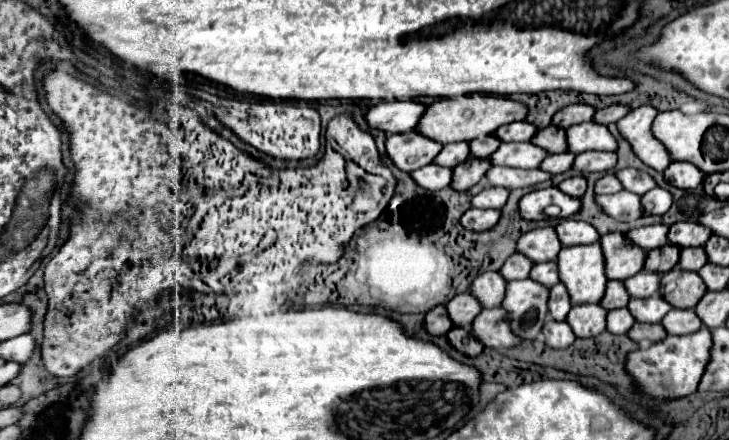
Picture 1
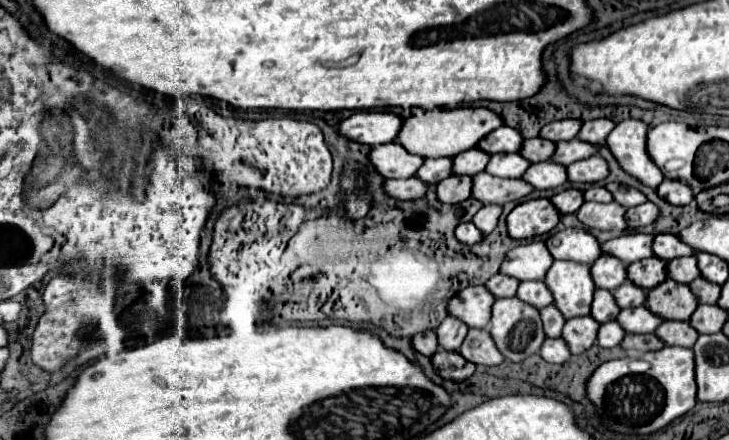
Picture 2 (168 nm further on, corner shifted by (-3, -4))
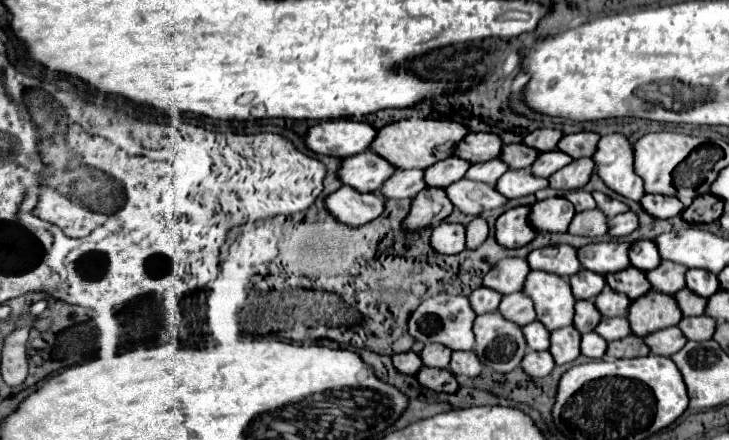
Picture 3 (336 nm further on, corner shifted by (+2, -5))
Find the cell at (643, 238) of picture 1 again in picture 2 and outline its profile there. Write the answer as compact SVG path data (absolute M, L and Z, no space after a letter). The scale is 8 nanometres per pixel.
M627 233L627 235L621 235L621 237L601 243L601 253L613 255L619 261L623 261L625 265L631 265L635 261L653 257L651 245L653 245L653 235Z

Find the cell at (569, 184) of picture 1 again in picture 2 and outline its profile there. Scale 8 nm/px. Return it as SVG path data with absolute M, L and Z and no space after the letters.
M567 189L567 191L561 191L555 197L551 197L551 203L555 205L555 209L561 215L571 215L571 213L579 211L579 207L583 205L583 193L579 189Z

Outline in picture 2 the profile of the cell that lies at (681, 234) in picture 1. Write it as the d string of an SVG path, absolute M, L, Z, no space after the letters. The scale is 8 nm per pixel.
M663 233L663 235L655 235L655 239L653 239L653 255L663 261L671 261L677 257L691 255L691 251L675 235Z

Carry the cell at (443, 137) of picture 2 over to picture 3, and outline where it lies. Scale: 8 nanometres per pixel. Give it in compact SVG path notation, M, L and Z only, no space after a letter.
M412 118L412 120L400 120L394 124L388 124L378 130L376 140L372 142L372 150L392 162L400 170L408 168L428 168L436 164L438 160L444 160L454 154L456 144L464 140L464 134L470 134L470 130L452 120L426 120L426 118Z

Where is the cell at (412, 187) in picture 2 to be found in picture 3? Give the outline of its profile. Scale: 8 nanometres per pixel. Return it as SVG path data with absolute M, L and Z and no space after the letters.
M342 186L326 198L326 208L340 222L350 226L362 226L384 212L386 198L380 192L356 192L354 188Z

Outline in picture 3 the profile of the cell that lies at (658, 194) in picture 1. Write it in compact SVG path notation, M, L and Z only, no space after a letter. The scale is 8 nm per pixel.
M628 210L624 214L618 214L618 216L608 220L608 234L614 236L614 238L628 236L636 228L638 228L638 216L632 210Z

